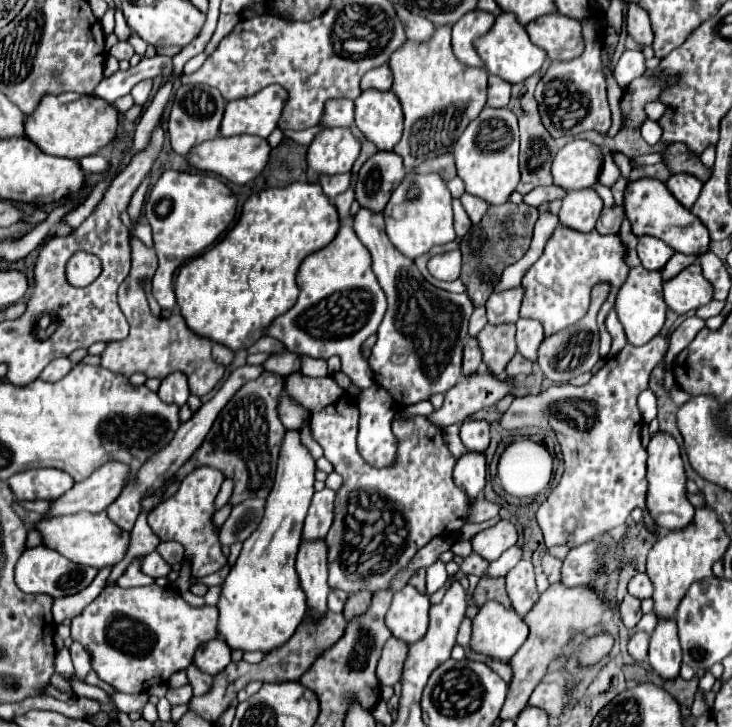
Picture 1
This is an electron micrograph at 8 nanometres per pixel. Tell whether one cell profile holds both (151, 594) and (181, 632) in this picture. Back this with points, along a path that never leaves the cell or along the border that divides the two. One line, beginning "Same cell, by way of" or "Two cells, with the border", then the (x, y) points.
Same cell, by way of (158, 629)

